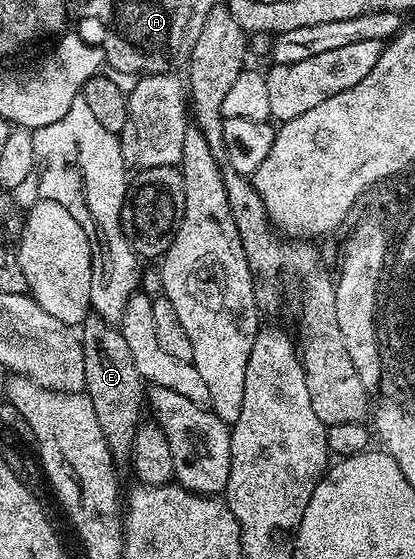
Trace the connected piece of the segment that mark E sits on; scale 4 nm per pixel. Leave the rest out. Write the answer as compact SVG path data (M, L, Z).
M91 314L82 321L80 335L84 350L84 394L92 402L92 410L96 410L96 422L100 422L104 442L112 454L115 465L129 465L132 442L143 419L142 375L136 370L136 362L128 350L128 342L124 342L124 334L119 325L109 324L104 318Z

